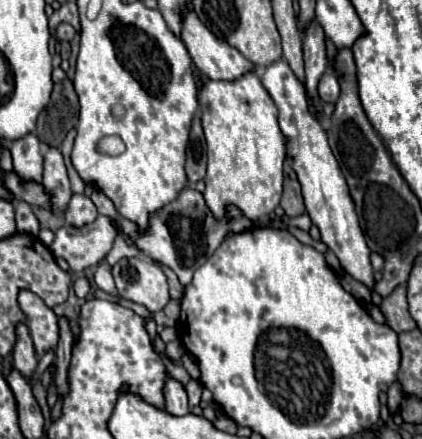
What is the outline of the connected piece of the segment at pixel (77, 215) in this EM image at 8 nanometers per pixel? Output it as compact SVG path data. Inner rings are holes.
M74 194L72 200L70 200L70 204L68 204L68 208L66 208L66 212L64 212L66 222L68 222L70 226L76 226L76 228L80 228L82 224L94 222L96 216L98 216L96 206L94 206L92 200L90 200L88 196L84 196L84 194Z

